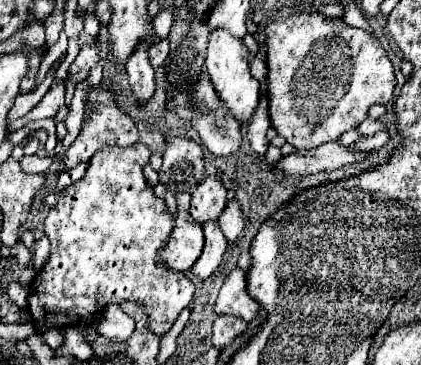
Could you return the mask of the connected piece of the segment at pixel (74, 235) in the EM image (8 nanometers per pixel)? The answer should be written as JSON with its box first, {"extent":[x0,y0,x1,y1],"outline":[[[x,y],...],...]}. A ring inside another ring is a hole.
{"extent":[28,142,194,335],"outline":[[[139,142],[136,143],[136,145],[130,145],[130,147],[108,146],[104,147],[104,149],[100,149],[100,151],[96,151],[94,157],[90,159],[90,165],[88,165],[88,169],[86,169],[86,175],[84,175],[80,181],[72,183],[72,185],[66,189],[64,197],[58,199],[56,207],[50,209],[50,213],[48,213],[48,217],[46,217],[46,221],[44,221],[44,231],[46,231],[46,235],[48,235],[48,239],[50,239],[50,259],[48,259],[46,267],[34,277],[34,281],[32,281],[32,293],[30,293],[30,297],[28,297],[28,309],[30,309],[32,319],[34,319],[36,325],[38,325],[38,331],[52,329],[52,327],[74,325],[74,323],[78,323],[78,321],[84,319],[84,317],[100,315],[110,303],[120,303],[122,299],[134,299],[134,301],[140,301],[140,303],[146,305],[146,311],[148,311],[148,317],[150,317],[150,321],[148,321],[150,331],[154,331],[156,335],[164,335],[164,333],[172,327],[172,323],[176,321],[178,313],[192,301],[194,283],[192,283],[184,273],[174,273],[174,271],[166,269],[164,265],[158,265],[158,259],[156,259],[156,257],[158,257],[158,251],[168,243],[168,235],[172,233],[174,221],[172,221],[172,217],[168,215],[168,209],[166,209],[164,199],[158,199],[158,197],[154,195],[154,189],[148,185],[148,181],[146,181],[146,177],[144,177],[144,165],[148,163],[148,159],[150,159],[150,147]]]}

